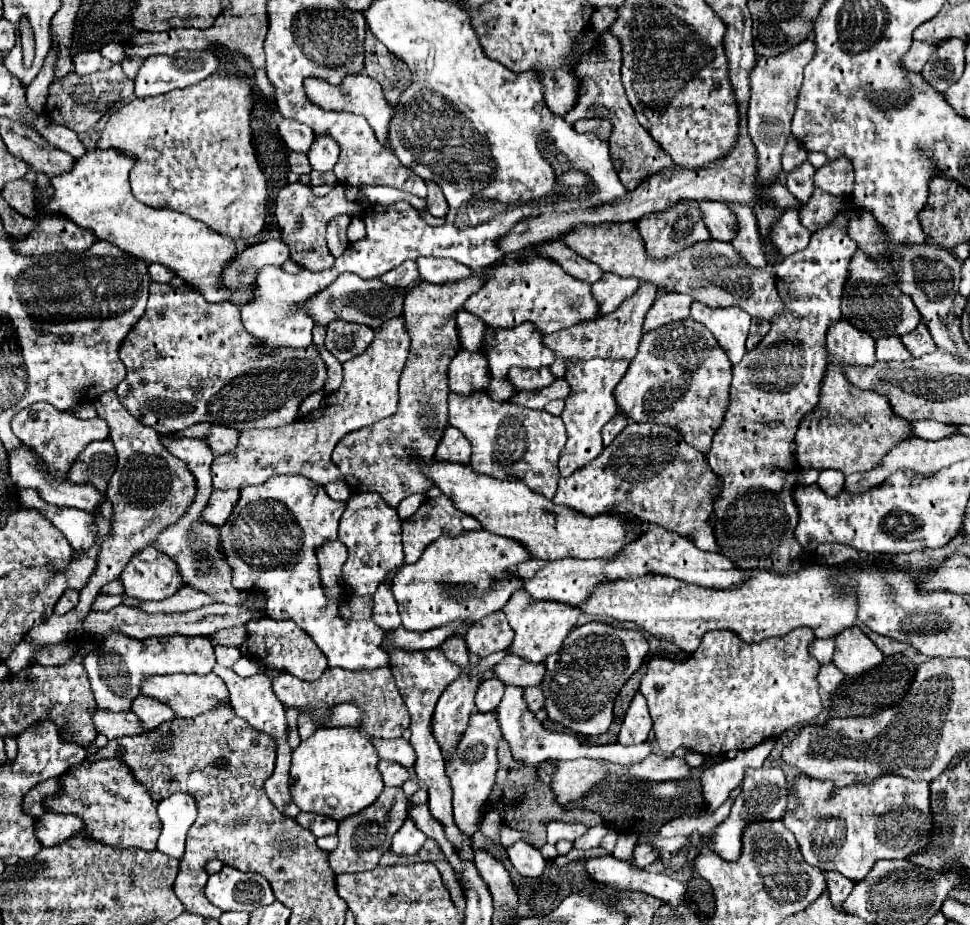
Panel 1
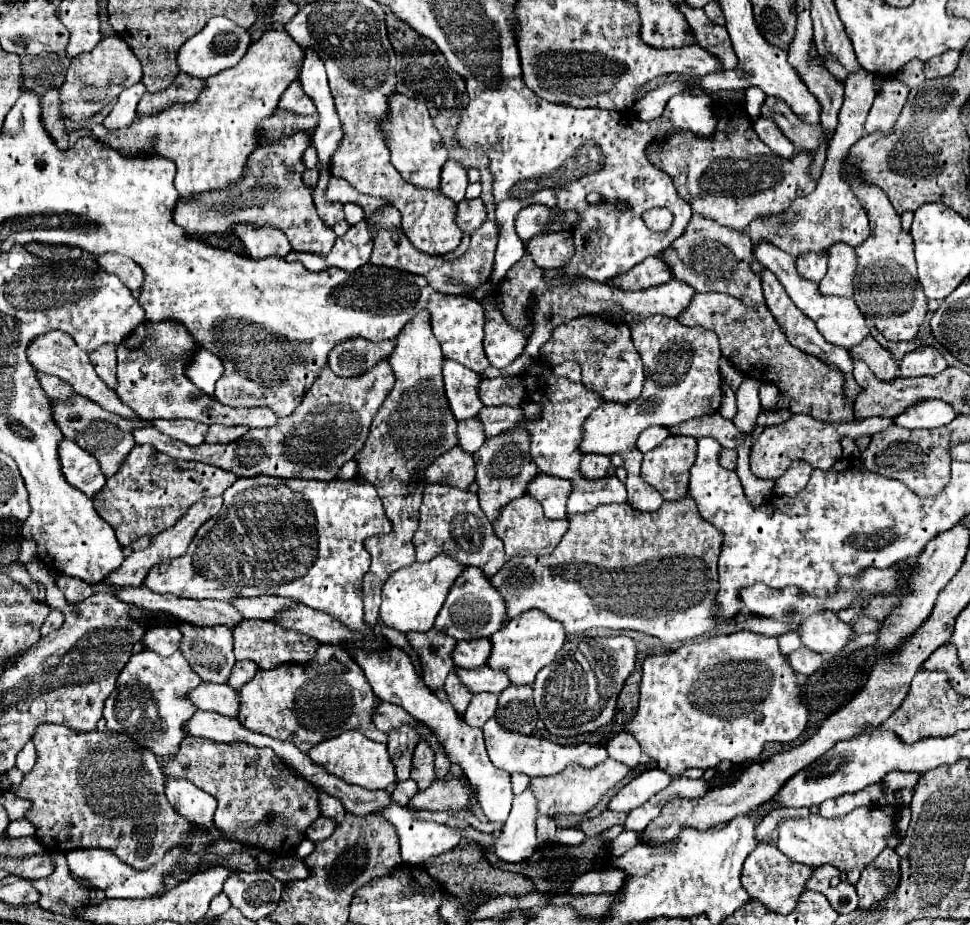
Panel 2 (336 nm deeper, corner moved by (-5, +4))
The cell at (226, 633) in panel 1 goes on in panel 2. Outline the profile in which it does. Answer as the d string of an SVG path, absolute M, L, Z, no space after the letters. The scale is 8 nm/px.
M149 628L141 640L145 650L153 650L161 656L171 656L173 652L177 652L179 642L181 632L177 628Z

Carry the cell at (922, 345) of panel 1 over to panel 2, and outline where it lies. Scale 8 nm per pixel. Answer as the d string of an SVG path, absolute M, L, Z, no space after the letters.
M919 348L909 352L899 364L901 376L935 376L947 368L947 362L937 348Z

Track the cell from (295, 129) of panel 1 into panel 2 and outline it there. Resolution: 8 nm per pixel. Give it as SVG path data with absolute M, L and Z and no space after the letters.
M295 80L289 84L289 88L283 92L281 100L279 100L279 108L281 110L289 110L295 112L299 116L311 116L315 112L315 104L311 102L311 98L303 92L301 82Z

